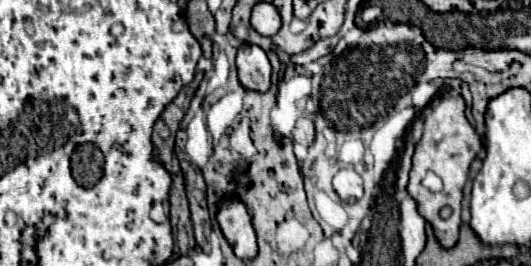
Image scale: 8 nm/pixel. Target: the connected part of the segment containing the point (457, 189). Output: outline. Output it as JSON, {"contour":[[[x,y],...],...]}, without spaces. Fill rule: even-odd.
{"contour":[[[461,95],[453,97],[443,97],[437,107],[431,107],[429,113],[425,115],[425,129],[423,135],[417,143],[417,151],[413,157],[413,167],[411,167],[411,179],[407,185],[407,191],[417,199],[421,215],[431,223],[435,237],[443,247],[453,247],[459,237],[459,225],[461,225],[461,201],[463,201],[463,185],[469,179],[469,167],[475,155],[481,149],[481,137],[477,131],[471,127],[471,123],[465,117],[465,101]],[[427,171],[433,171],[435,175],[441,177],[443,189],[439,193],[433,193],[421,185],[423,177]],[[449,205],[453,209],[449,219],[441,219],[439,211],[441,207]]]}

